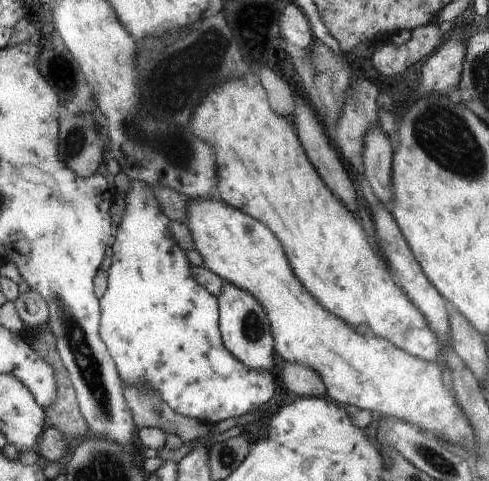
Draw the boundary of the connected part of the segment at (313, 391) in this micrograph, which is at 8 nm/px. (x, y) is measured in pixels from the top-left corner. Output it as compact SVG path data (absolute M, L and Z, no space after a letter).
M282 363L282 382L290 392L298 396L327 397L327 390L320 376L312 368L306 368L302 364Z

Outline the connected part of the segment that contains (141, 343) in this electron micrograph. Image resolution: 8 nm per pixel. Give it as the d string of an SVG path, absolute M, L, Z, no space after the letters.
M130 179L130 184L125 195L125 213L119 224L119 229L116 232L113 244L109 249L109 252L112 253L112 264L107 271L108 287L104 296L99 299L101 304L100 338L102 338L102 342L106 345L120 378L122 378L126 384L132 384L132 386L140 386L142 380L148 382L148 385L160 394L160 398L162 398L174 412L208 424L216 425L221 420L229 418L229 416L238 416L255 411L256 408L268 402L268 400L272 398L274 392L276 392L274 389L274 377L270 372L264 372L264 370L246 370L246 366L240 364L240 362L226 350L219 329L218 300L215 296L212 296L211 292L208 292L206 288L198 284L198 282L192 278L192 272L190 272L191 264L186 257L186 253L172 240L172 236L170 236L170 220L166 214L158 208L158 202L156 202L154 196L152 196L150 185Z

